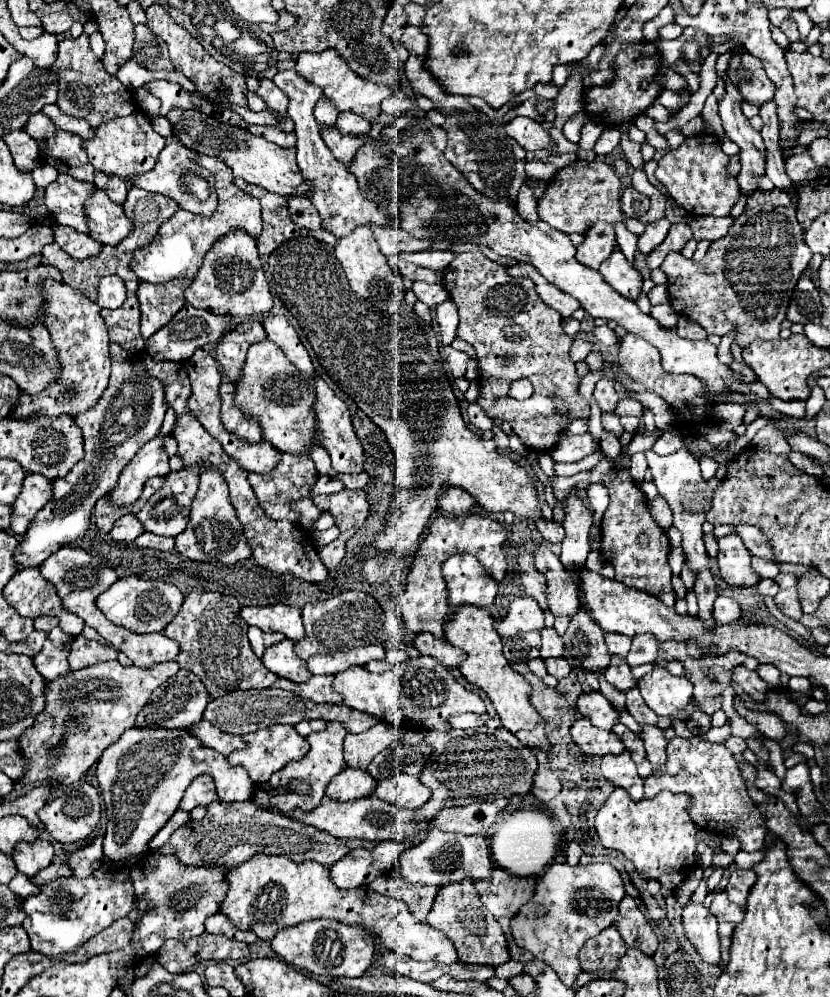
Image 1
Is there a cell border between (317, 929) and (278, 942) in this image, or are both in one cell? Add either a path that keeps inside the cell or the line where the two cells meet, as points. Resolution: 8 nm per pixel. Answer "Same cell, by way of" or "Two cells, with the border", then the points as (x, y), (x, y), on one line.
Same cell, by way of (297, 938)

